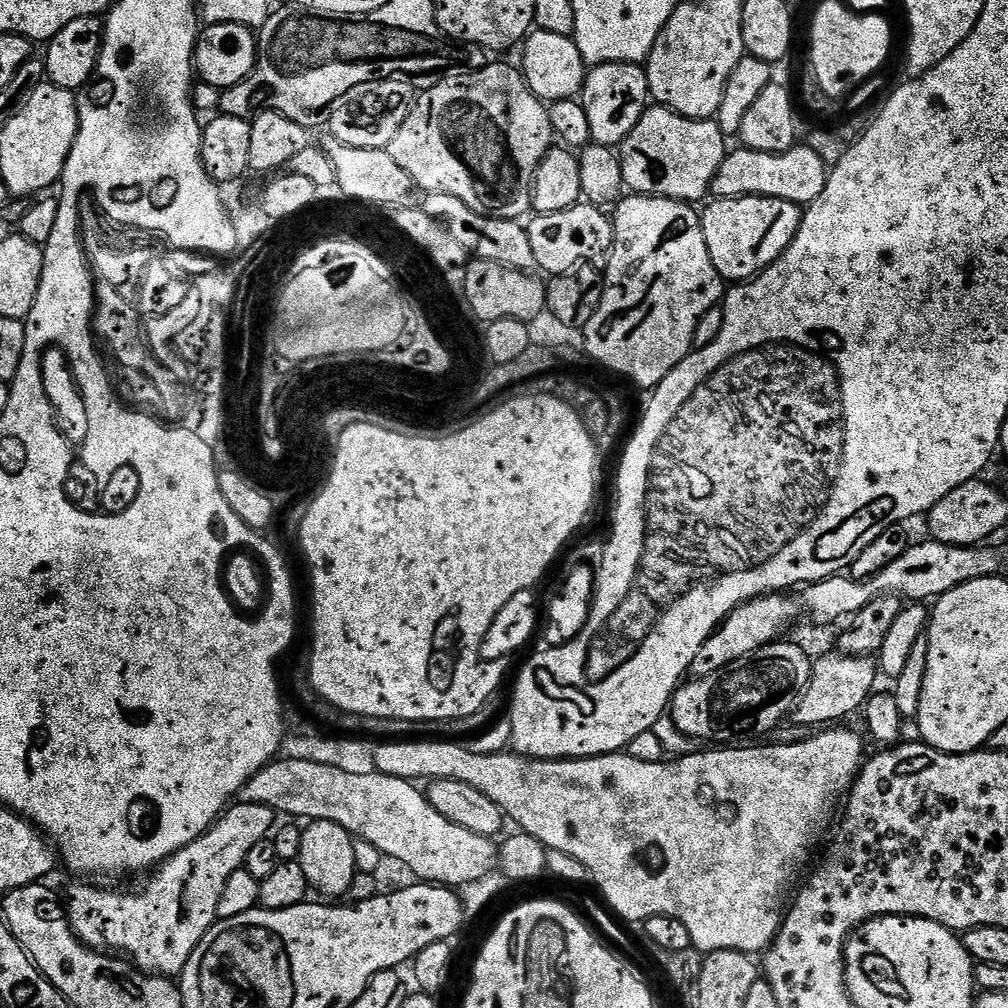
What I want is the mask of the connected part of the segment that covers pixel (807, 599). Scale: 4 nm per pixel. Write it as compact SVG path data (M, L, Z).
M931 538L925 541L925 544L913 543L904 551L902 558L898 558L898 562L890 562L886 570L874 574L874 578L869 580L853 580L841 574L807 585L803 589L804 608L812 615L811 623L835 624L845 618L851 618L858 610L862 610L862 606L883 595L897 598L905 596L905 601L908 602L928 602L954 590L954 586L997 575L1004 564L1003 558L994 549L988 548L992 546L959 548L953 544L940 544Z

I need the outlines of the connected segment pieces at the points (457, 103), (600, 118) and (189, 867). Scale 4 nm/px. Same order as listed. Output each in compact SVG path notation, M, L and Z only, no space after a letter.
M492 64L489 68L480 68L477 72L469 70L462 76L451 76L438 82L438 86L423 89L406 122L402 122L402 130L394 134L386 151L406 174L410 174L417 189L425 193L450 194L483 216L520 220L529 215L536 171L553 144L549 109L545 101L532 93L523 71L508 64Z
M610 62L587 69L582 91L582 103L590 126L591 143L619 146L638 126L638 118L650 106L648 74L644 64Z
M233 803L207 832L159 865L147 877L144 892L91 888L88 882L74 885L68 892L68 904L66 900L68 924L93 950L111 950L150 976L179 977L198 942L217 921L222 886L230 874L243 869L246 854L258 842L269 839L277 824L277 813L266 806Z

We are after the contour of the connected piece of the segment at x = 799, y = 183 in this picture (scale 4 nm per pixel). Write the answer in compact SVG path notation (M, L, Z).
M736 146L733 152L731 149L725 155L718 174L712 179L711 195L722 200L739 196L765 196L807 206L816 201L822 190L826 190L829 171L829 165L807 146L793 146L785 152L763 152Z

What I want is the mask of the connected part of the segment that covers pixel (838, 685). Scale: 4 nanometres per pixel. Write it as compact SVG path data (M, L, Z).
M833 652L813 661L812 676L797 707L793 709L792 718L795 723L811 728L828 726L856 711L867 703L868 697L875 691L877 663L866 656L845 656L840 652Z

